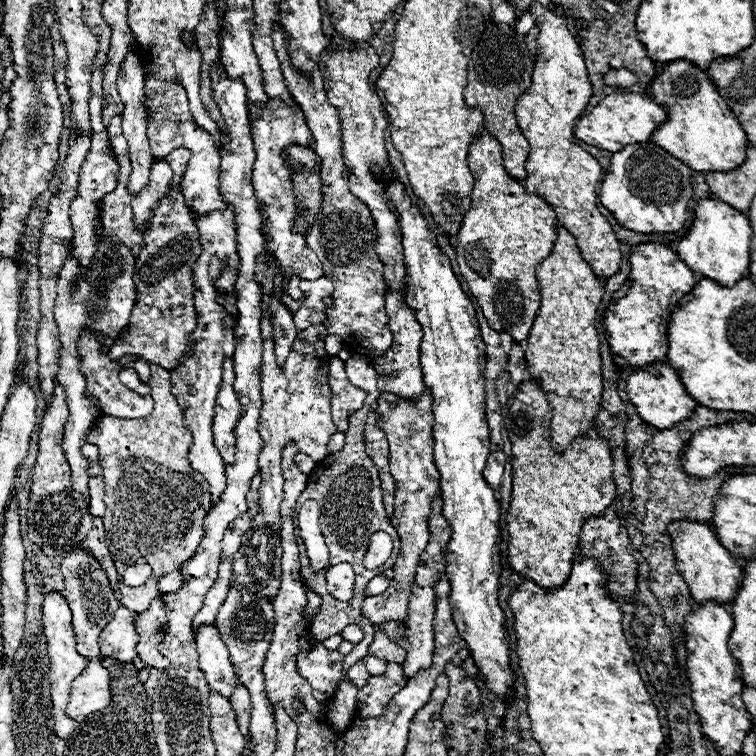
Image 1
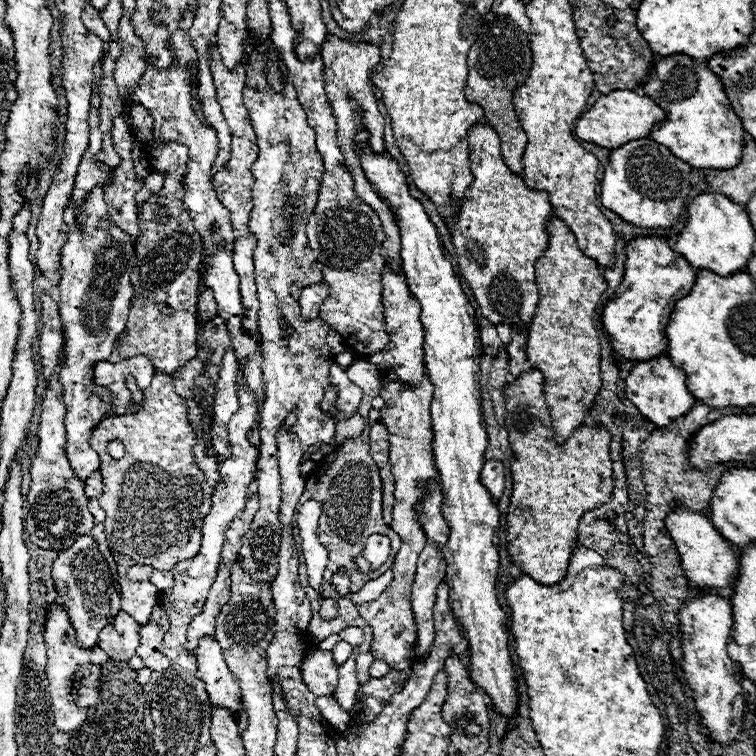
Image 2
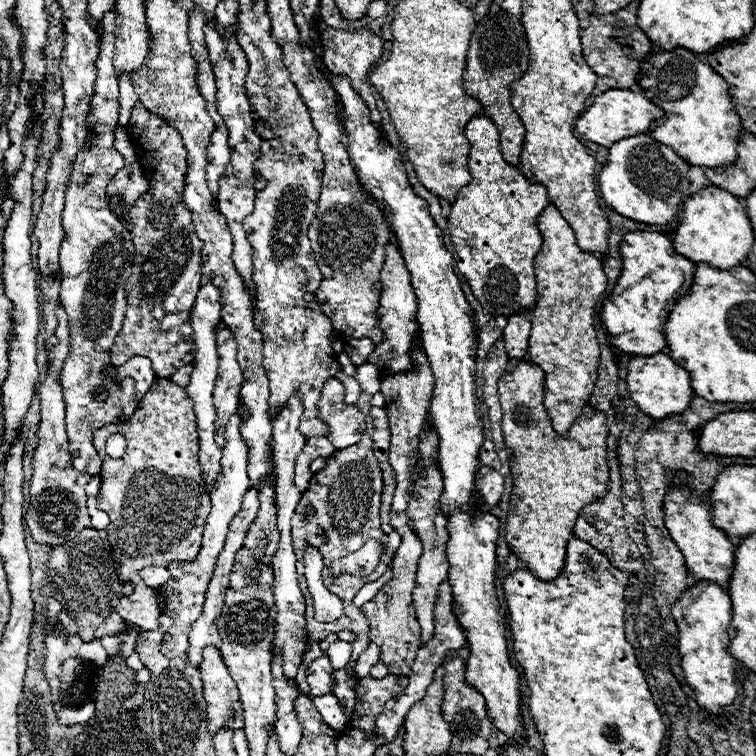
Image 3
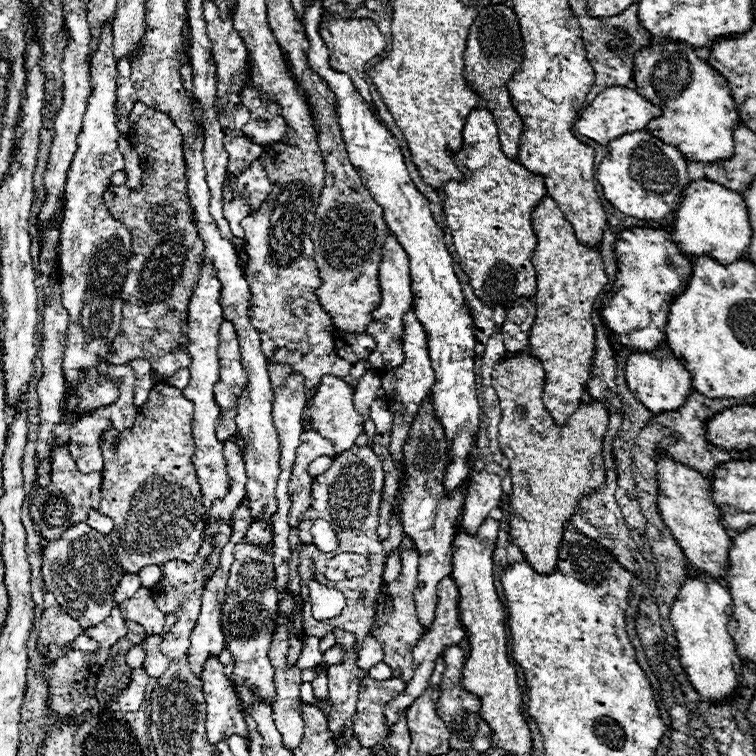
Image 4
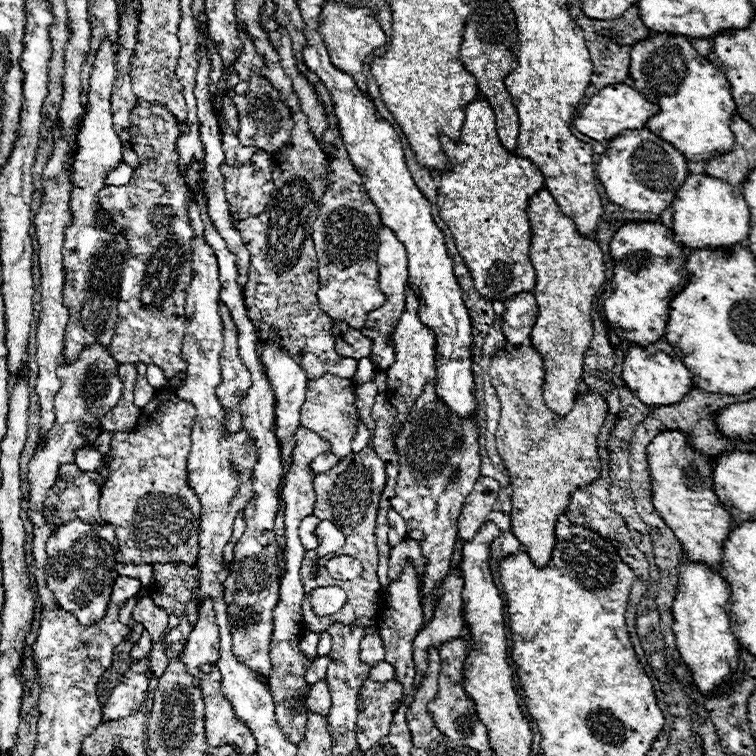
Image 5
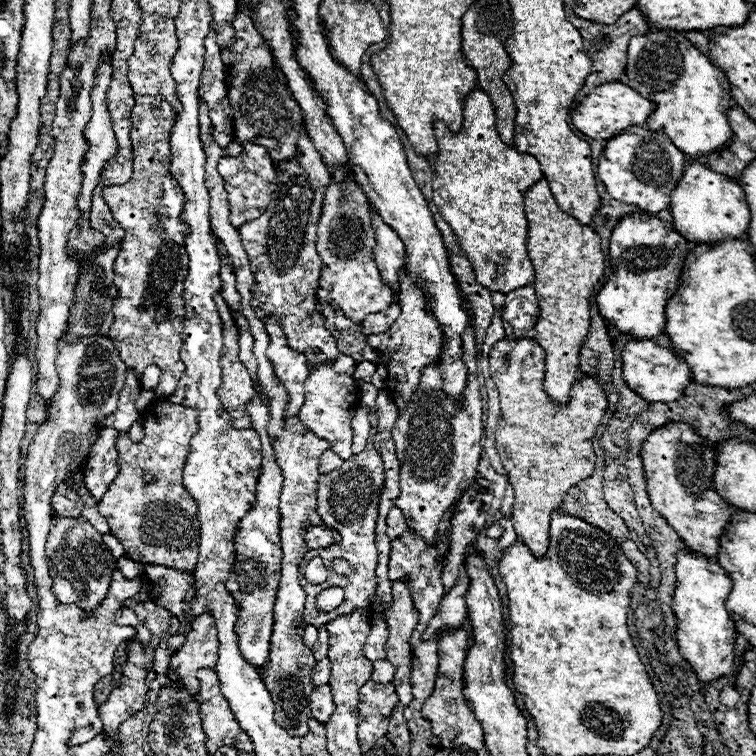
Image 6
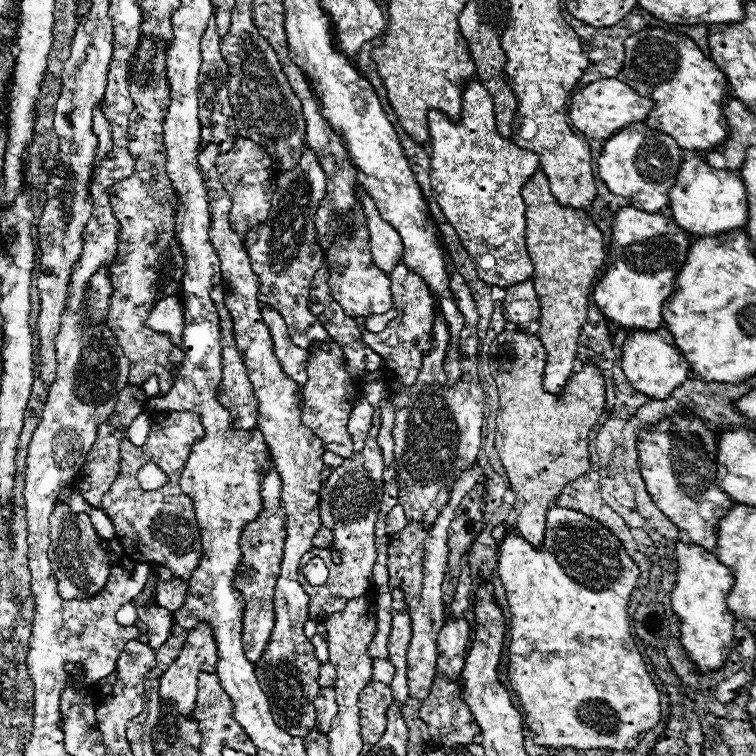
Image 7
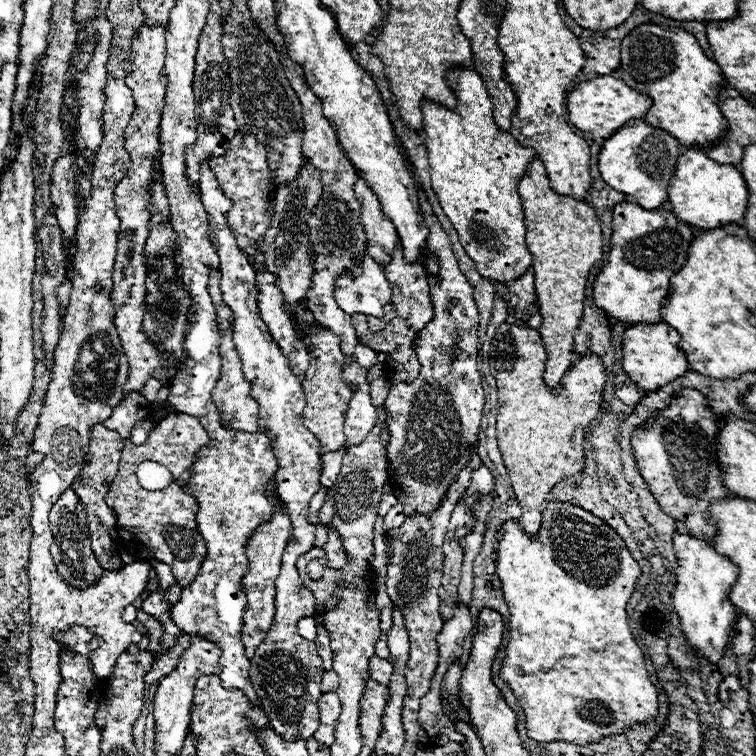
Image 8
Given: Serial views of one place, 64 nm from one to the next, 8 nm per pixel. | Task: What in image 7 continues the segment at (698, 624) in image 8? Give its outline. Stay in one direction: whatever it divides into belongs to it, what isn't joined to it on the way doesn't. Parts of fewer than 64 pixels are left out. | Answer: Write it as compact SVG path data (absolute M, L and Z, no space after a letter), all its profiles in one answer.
M676 542L678 580L672 590L672 610L680 618L680 642L684 652L702 672L722 668L734 644L734 614L726 604L726 596L734 586L734 572L724 566L712 552L694 542Z

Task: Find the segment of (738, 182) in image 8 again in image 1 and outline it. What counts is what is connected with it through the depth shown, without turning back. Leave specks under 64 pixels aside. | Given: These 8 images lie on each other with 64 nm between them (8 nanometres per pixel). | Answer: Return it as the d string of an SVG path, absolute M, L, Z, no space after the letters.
M702 198L694 208L694 222L690 232L678 242L678 256L698 274L732 286L736 280L748 276L752 230L748 216L720 198Z

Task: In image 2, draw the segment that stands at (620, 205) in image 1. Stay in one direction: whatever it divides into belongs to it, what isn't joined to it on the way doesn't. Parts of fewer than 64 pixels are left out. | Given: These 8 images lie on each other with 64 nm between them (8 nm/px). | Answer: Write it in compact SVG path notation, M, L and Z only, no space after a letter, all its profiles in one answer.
M640 138L634 142L626 142L624 146L616 148L610 152L610 162L604 170L604 176L600 180L600 202L616 212L622 220L634 224L634 226L644 226L644 228L668 228L676 224L680 218L684 204L692 196L692 184L690 184L690 172L692 166L686 164L684 160L676 158L666 146L650 140L650 138Z

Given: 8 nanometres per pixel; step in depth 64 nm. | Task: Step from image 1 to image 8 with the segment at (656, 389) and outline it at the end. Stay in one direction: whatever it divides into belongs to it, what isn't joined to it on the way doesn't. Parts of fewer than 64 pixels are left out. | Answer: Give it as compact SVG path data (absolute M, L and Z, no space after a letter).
M666 322L658 324L628 324L622 340L622 368L644 390L656 390L664 382L672 382L688 370L688 360L680 348L680 334Z

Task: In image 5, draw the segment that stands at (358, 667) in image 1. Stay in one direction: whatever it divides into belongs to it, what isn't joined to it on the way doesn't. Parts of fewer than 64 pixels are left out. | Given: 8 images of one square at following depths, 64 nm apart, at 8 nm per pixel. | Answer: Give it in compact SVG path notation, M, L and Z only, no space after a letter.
M370 628L368 636L364 638L364 642L360 646L360 660L370 664L370 666L384 660L384 642L380 638L378 628Z

